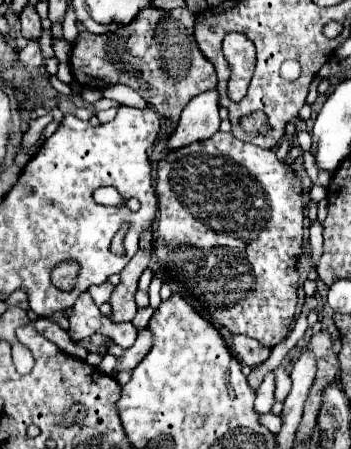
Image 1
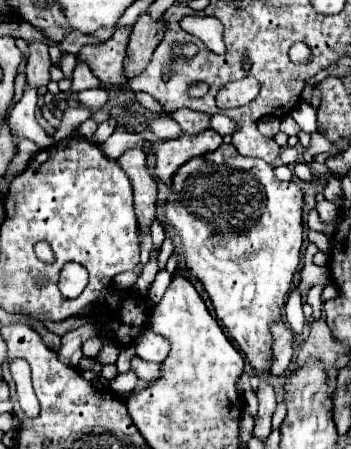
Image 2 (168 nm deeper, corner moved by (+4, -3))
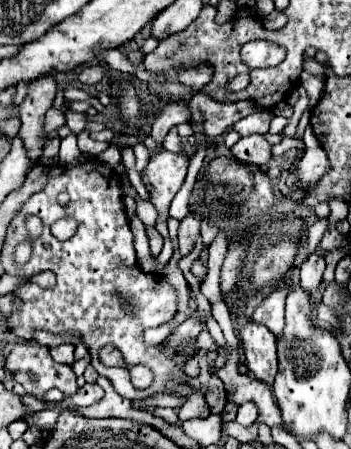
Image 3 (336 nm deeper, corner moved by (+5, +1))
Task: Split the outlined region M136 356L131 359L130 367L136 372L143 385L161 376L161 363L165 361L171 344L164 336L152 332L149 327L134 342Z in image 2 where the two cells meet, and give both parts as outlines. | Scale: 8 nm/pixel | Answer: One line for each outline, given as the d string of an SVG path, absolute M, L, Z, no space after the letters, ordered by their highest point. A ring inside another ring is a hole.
M147 327L145 333L135 340L134 348L136 356L142 361L163 363L171 350L171 344L164 336Z
M138 356L131 359L131 368L136 372L140 378L140 382L143 385L151 383L157 380L161 376L161 363L152 363L148 361L142 361Z

